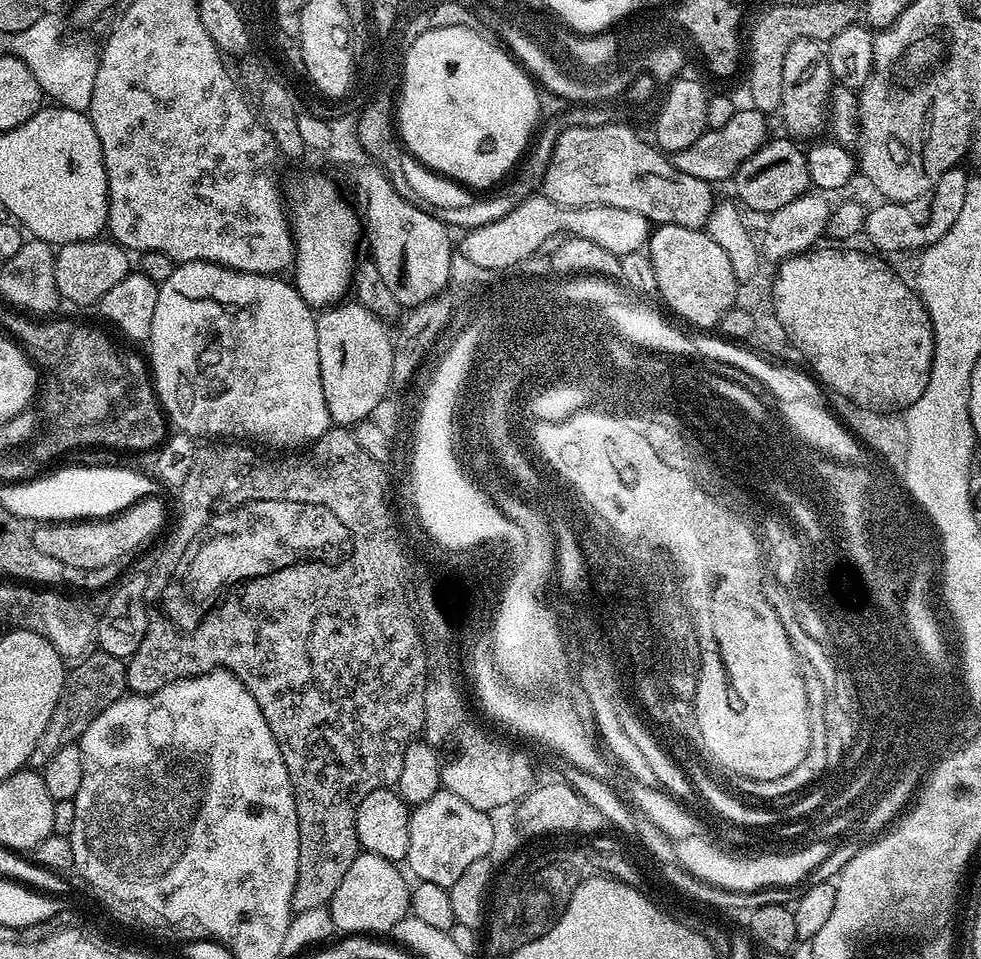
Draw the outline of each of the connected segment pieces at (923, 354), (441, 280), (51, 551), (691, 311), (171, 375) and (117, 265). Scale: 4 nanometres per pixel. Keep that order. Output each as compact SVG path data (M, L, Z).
M839 247L824 248L821 252L817 250L803 251L799 255L791 256L779 265L775 270L774 283L772 286L772 301L778 322L784 328L784 335L788 337L791 347L796 348L802 355L808 359L811 375L826 389L829 393L837 392L843 398L848 398L864 408L896 408L898 406L910 407L912 403L917 402L920 395L920 388L924 388L924 376L928 376L928 352L935 343L932 335L931 319L924 303L919 295L911 287L907 288L882 261L876 256L867 256L864 252L839 252Z
M360 164L355 167L352 188L356 194L354 202L360 211L366 242L368 240L372 250L370 256L378 266L387 289L394 294L395 300L402 308L411 310L441 295L447 289L445 286L451 281L451 256L454 253L453 241L452 244L450 242L452 234L447 225L432 216L431 211L415 203L410 204L411 201L407 197L398 194L389 182L387 173L379 165L366 165Z
M146 496L143 500L124 508L115 516L107 518L81 518L75 522L40 522L31 529L32 542L42 550L42 554L62 562L66 567L81 567L83 569L93 569L95 567L107 566L122 555L132 556L135 548L140 548L151 536L156 536L160 532L160 527L164 524L164 504L156 496Z
M662 224L651 233L646 251L654 266L658 296L661 296L682 319L697 324L700 330L712 330L719 325L722 314L734 307L738 281L734 270L730 270L730 258L726 258L726 253L723 252L722 246L718 246L718 242L708 237L707 231Z
M195 260L194 262L186 262L185 264L177 263L173 267L170 278L166 278L166 282L158 285L158 306L154 306L154 322L152 323L152 334L150 337L150 345L152 344L152 360L150 359L150 372L154 377L154 387L158 393L158 399L166 413L167 419L176 423L175 427L179 431L187 432L193 438L201 438L200 436L212 436L208 438L221 438L224 434L241 434L260 436L260 439L270 440L272 443L292 444L300 443L302 439L312 440L314 438L322 438L322 434L329 432L332 419L328 413L326 406L326 398L322 394L322 374L320 373L320 359L318 358L318 334L316 333L316 316L313 309L309 308L308 303L298 294L296 288L288 284L279 275L259 276L256 272L236 272L232 268L224 268L221 264L211 264L205 260Z
M111 238L79 240L62 244L55 249L55 253L54 282L60 291L61 301L69 300L80 308L88 308L91 304L92 307L99 305L102 297L111 288L118 286L118 282L122 282L122 278L126 278L130 271L129 253Z

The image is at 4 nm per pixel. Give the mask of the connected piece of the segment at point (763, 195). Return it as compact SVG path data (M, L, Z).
M769 139L757 152L750 154L750 158L742 162L742 166L738 166L734 177L737 196L735 199L745 209L748 207L752 212L771 214L809 191L808 158L805 149L795 139L783 139Z

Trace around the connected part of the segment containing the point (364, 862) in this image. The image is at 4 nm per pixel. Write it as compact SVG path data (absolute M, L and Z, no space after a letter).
M361 851L357 854L354 862L350 862L350 870L346 870L346 878L342 878L338 890L334 890L334 898L330 905L332 926L337 933L384 932L388 934L401 918L409 915L410 884L409 881L404 881L405 873L403 871L400 873L396 868L399 867L393 861L373 852Z

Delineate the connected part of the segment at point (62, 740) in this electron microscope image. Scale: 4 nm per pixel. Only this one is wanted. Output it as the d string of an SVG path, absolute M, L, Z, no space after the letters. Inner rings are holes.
M94 650L83 660L75 663L65 677L63 692L55 704L54 712L50 716L46 730L43 731L42 737L35 744L35 749L28 759L27 765L34 770L43 769L46 762L50 762L50 758L63 746L77 743L97 714L104 710L106 706L120 699L127 688L125 661L116 659L113 655Z

